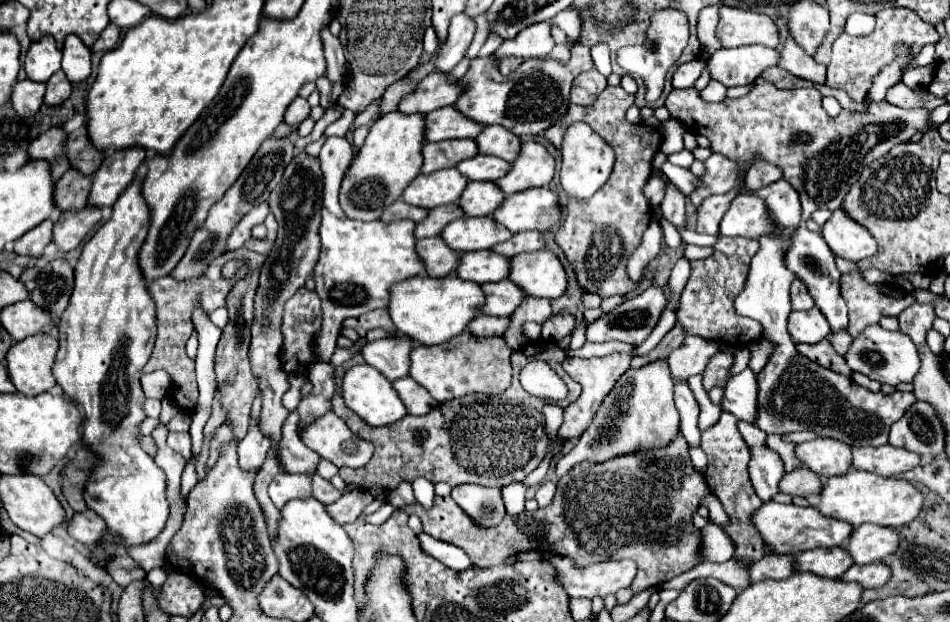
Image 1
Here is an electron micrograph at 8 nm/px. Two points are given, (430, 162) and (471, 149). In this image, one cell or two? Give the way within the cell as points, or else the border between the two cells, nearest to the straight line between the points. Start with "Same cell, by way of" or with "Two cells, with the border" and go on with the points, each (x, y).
Same cell, by way of (442, 163)

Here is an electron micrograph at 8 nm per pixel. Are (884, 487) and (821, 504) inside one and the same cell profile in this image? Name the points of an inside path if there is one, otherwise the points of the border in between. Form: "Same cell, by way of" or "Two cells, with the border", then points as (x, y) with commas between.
Same cell, by way of (853, 496)

